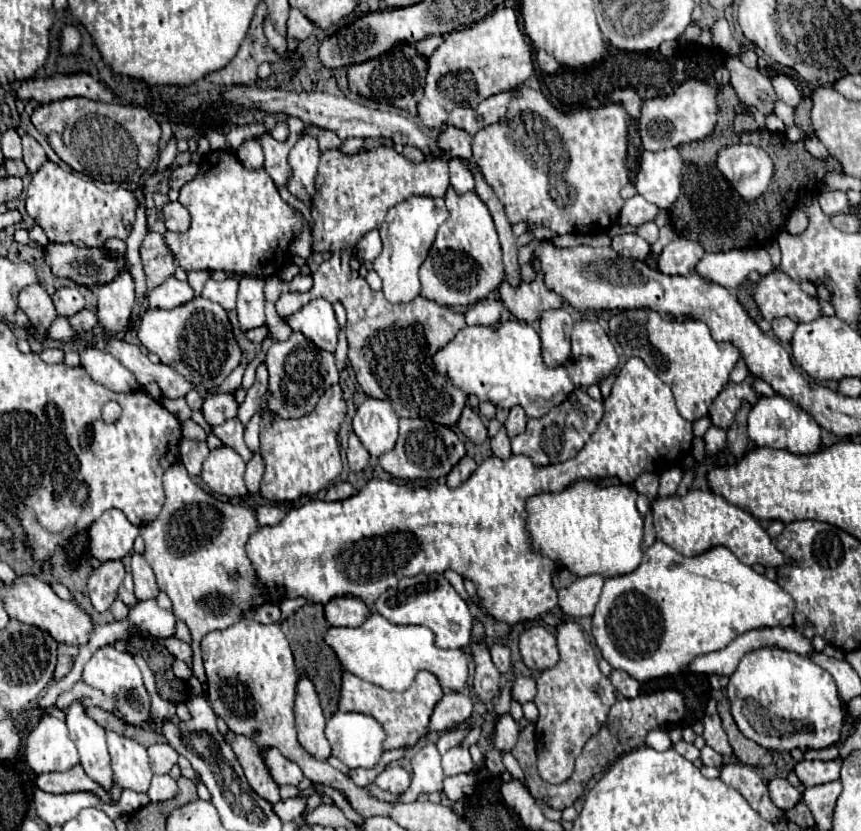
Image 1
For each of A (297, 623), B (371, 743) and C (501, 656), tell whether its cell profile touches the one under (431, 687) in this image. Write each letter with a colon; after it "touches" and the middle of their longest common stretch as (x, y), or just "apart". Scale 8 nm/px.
A: touches (340, 691)
B: touches (374, 718)
C: apart

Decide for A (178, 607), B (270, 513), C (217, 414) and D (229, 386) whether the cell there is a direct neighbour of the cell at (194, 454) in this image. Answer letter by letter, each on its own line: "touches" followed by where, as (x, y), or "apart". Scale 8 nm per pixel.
A: touches (186, 470)
B: apart
C: apart
D: apart

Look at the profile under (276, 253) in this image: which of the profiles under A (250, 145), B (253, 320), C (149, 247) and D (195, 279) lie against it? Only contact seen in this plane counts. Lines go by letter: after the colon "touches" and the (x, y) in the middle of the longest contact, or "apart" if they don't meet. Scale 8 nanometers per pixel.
A: touches (244, 165)
B: touches (254, 276)
C: touches (169, 250)
D: touches (199, 270)

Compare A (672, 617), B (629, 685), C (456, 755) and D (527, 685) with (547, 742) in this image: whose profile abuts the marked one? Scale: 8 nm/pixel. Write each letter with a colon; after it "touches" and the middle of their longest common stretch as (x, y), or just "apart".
A: touches (593, 642)
B: touches (613, 685)
C: apart
D: touches (536, 691)

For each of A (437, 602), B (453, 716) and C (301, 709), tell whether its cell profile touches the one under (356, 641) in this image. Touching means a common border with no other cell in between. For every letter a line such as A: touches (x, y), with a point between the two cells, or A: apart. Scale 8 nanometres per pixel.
A: touches (417, 624)
B: touches (452, 691)
C: apart

